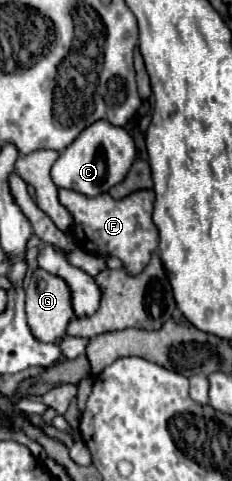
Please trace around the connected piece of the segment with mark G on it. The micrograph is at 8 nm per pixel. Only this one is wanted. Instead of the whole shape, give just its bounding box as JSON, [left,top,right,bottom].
[26,269,74,343]

